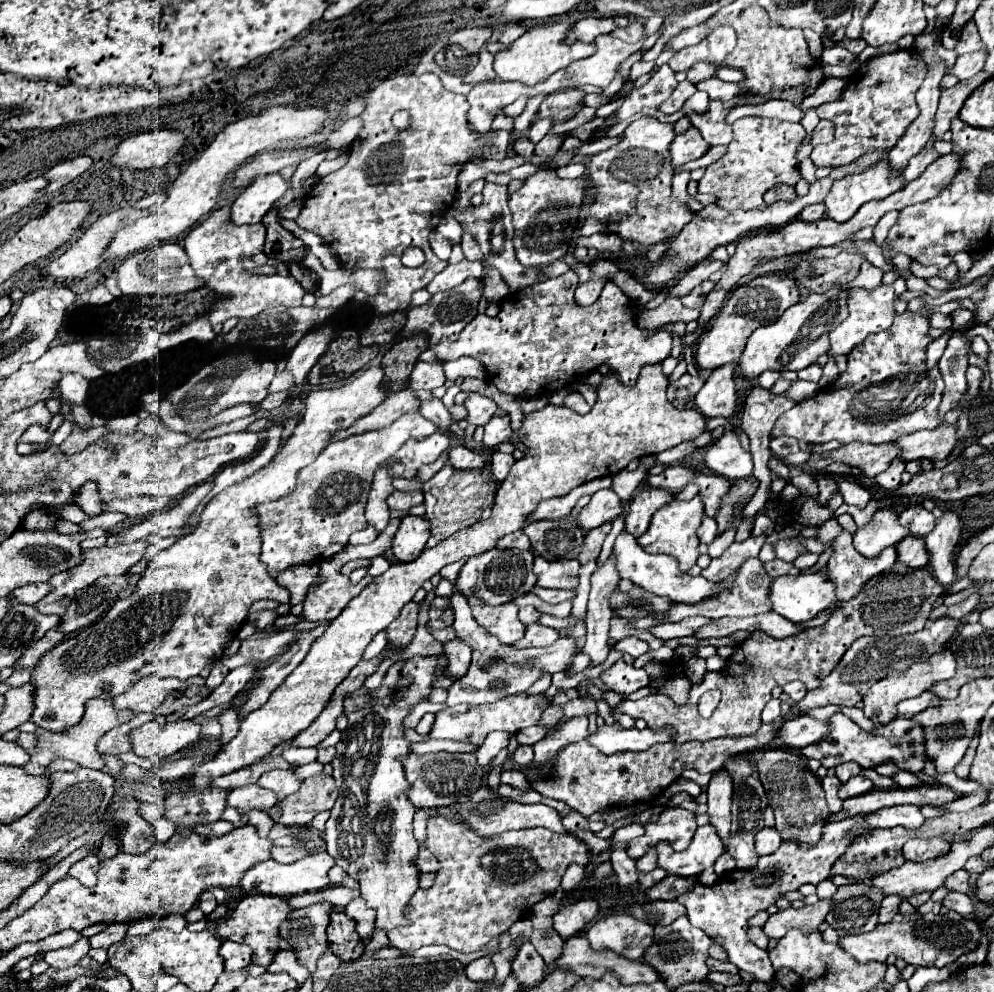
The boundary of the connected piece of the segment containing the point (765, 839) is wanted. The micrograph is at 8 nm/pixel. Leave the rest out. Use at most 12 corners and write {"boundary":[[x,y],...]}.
{"boundary":[[776,828],[756,834],[758,856],[774,854],[782,844]]}

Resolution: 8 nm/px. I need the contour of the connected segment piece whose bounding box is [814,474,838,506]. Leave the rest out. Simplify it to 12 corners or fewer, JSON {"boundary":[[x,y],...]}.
{"boundary":[[814,474],[820,496],[818,502],[826,506],[826,500],[838,490],[836,482]]}

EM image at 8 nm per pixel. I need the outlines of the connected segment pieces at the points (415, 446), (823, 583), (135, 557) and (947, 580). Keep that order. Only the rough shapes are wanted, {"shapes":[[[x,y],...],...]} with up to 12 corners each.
{"shapes":[[[444,432],[410,440],[388,462],[394,478],[418,468],[450,448]],[[820,572],[778,576],[768,598],[798,624],[838,602]],[[146,542],[82,550],[82,562],[58,572],[42,614],[64,616],[76,590],[100,576],[124,574]],[[938,518],[926,536],[930,572],[942,586],[956,580],[960,518]]]}

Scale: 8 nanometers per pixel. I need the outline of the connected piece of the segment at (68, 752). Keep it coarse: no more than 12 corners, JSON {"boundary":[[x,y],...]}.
{"boundary":[[110,698],[86,702],[82,722],[68,734],[38,730],[24,770],[44,774],[56,758],[102,770],[98,738],[132,720]]}

